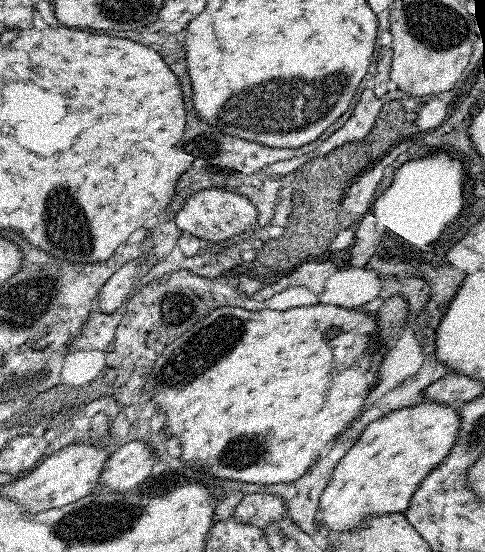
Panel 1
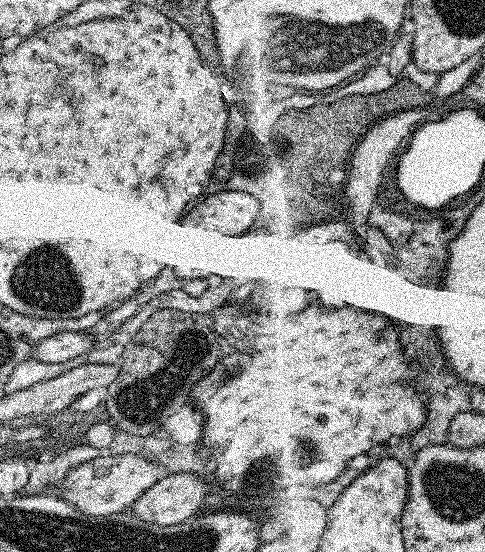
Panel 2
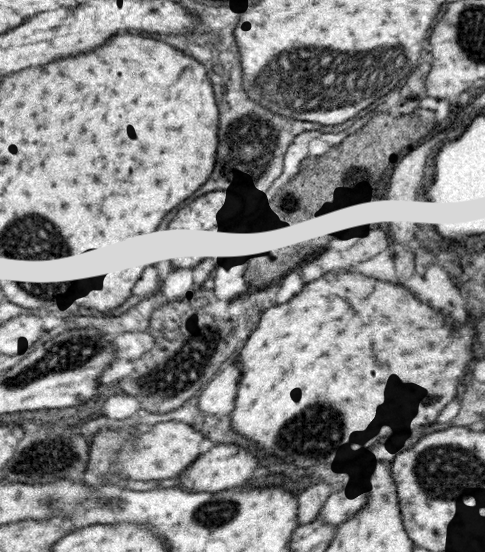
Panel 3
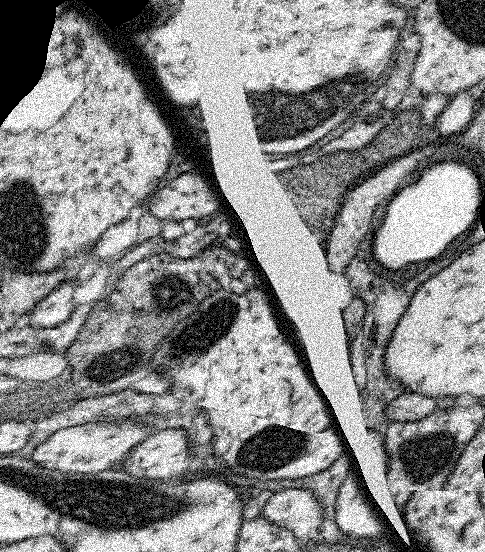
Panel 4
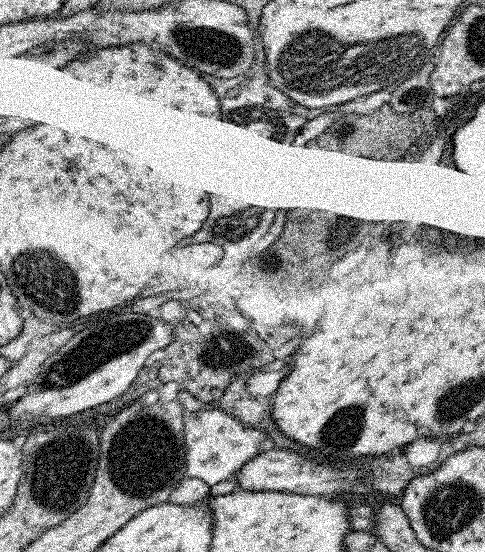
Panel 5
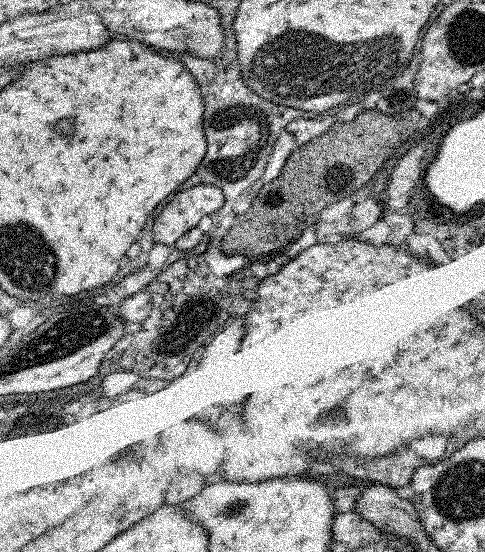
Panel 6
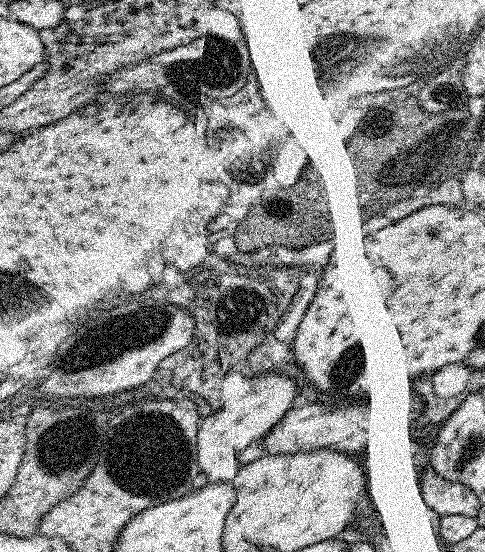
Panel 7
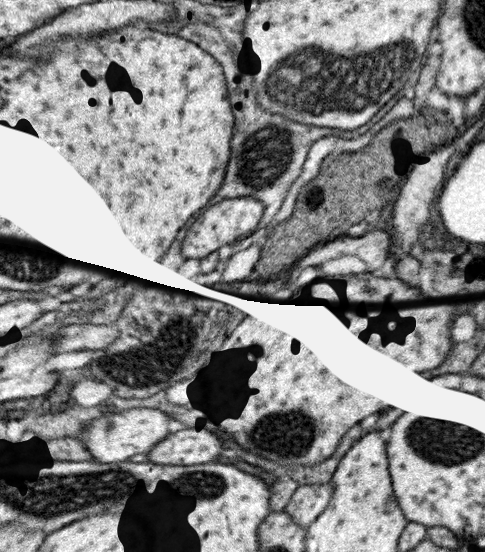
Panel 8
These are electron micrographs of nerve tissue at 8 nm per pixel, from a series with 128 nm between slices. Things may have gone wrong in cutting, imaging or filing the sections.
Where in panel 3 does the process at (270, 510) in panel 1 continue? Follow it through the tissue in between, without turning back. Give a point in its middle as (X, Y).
(339, 507)

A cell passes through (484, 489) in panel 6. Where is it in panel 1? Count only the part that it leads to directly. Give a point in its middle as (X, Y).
(466, 540)

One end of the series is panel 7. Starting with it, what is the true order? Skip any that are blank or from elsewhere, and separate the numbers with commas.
7, 5, 6, 3, 8, 2, 4, 1

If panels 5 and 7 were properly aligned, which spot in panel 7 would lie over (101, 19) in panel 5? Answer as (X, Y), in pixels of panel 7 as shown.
(70, 76)

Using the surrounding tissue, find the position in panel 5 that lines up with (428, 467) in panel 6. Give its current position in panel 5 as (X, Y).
(410, 474)

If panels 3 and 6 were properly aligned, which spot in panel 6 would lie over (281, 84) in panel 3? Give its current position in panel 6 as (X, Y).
(264, 74)

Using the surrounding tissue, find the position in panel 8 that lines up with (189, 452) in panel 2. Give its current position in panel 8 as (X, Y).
(176, 414)

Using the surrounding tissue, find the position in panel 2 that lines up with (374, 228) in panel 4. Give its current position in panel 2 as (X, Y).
(381, 176)

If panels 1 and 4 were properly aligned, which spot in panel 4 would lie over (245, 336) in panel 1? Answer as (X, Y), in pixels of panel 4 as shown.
(229, 319)

